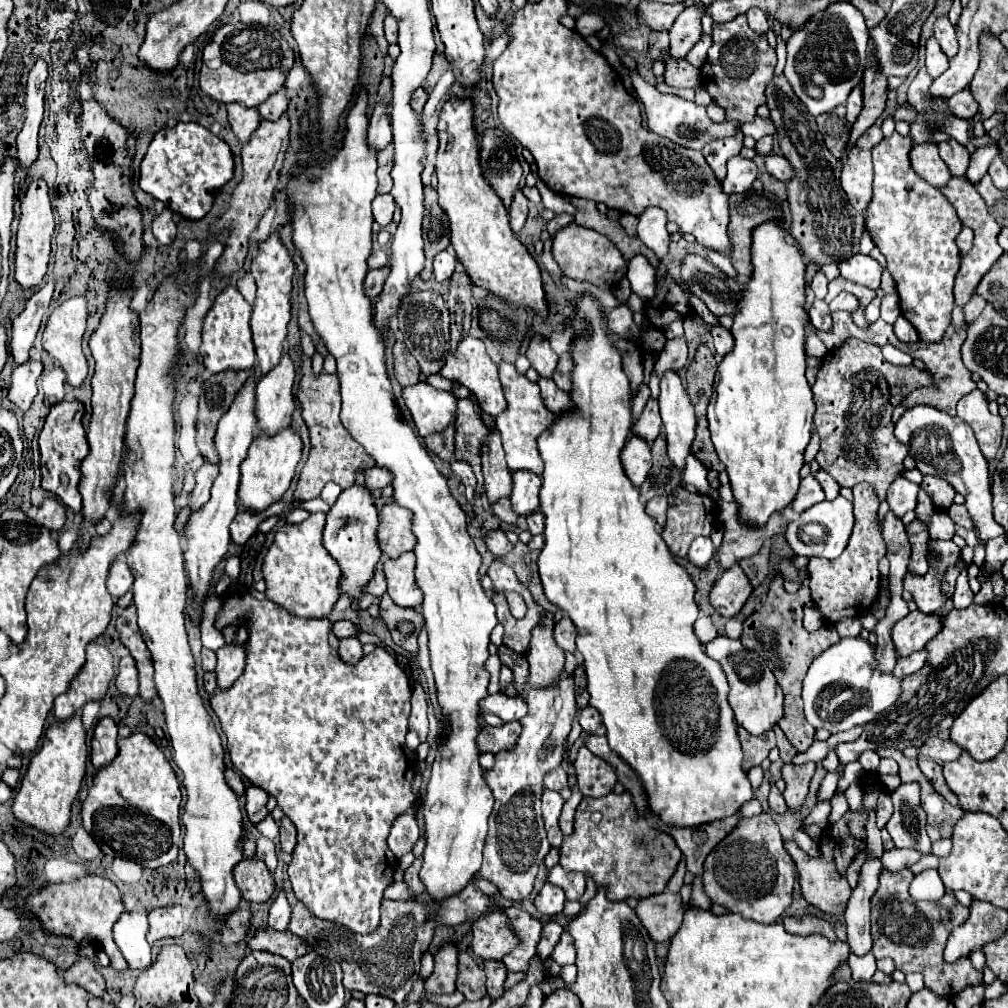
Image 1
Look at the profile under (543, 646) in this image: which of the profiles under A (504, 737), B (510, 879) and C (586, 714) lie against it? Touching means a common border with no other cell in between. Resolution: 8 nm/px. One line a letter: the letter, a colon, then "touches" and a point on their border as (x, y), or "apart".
A: apart
B: touches (548, 686)
C: apart

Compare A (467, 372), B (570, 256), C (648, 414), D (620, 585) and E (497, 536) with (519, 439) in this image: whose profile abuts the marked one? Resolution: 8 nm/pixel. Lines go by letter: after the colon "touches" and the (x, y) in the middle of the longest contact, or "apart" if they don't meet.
A: touches (502, 391)
B: apart
C: apart
D: touches (537, 446)
E: apart

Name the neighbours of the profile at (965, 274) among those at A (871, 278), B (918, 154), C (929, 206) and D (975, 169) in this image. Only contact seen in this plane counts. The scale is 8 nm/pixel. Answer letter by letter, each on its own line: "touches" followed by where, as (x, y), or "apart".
A: apart
B: touches (947, 183)
C: touches (952, 207)
D: touches (969, 181)

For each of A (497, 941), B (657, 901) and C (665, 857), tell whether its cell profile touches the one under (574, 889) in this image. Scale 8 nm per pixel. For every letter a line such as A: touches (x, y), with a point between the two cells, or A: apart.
A: apart
B: apart
C: touches (570, 870)

